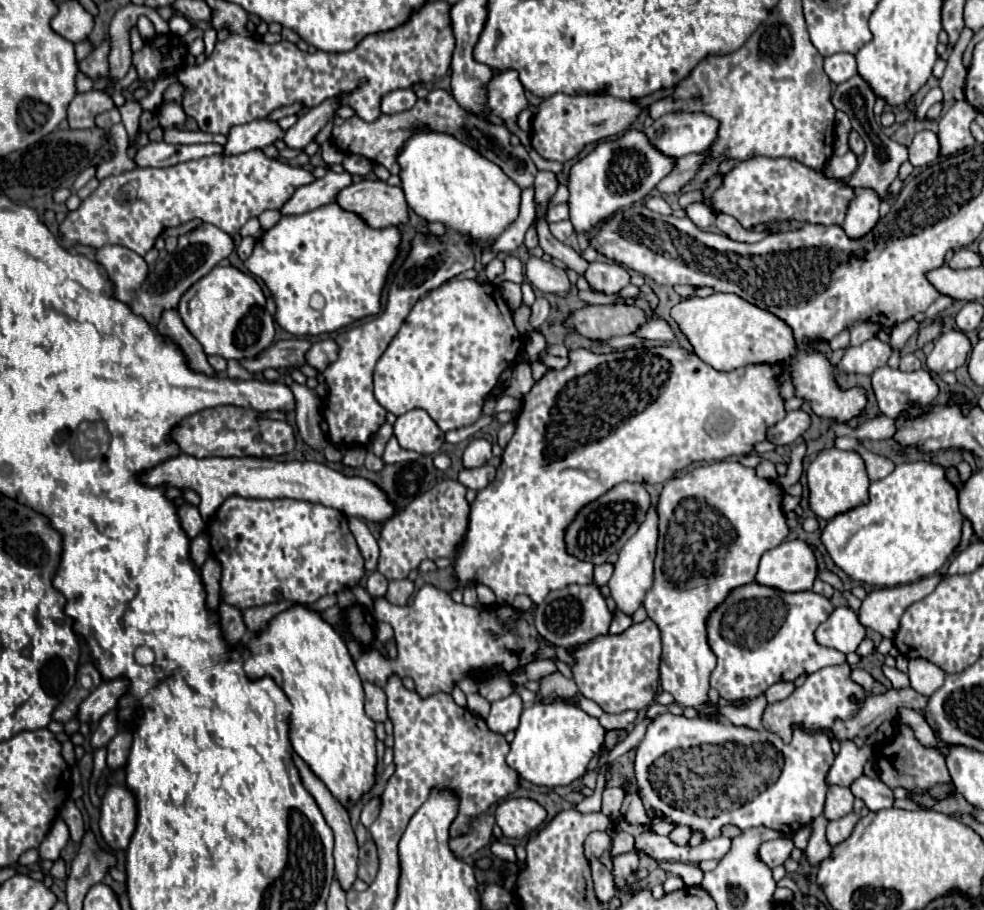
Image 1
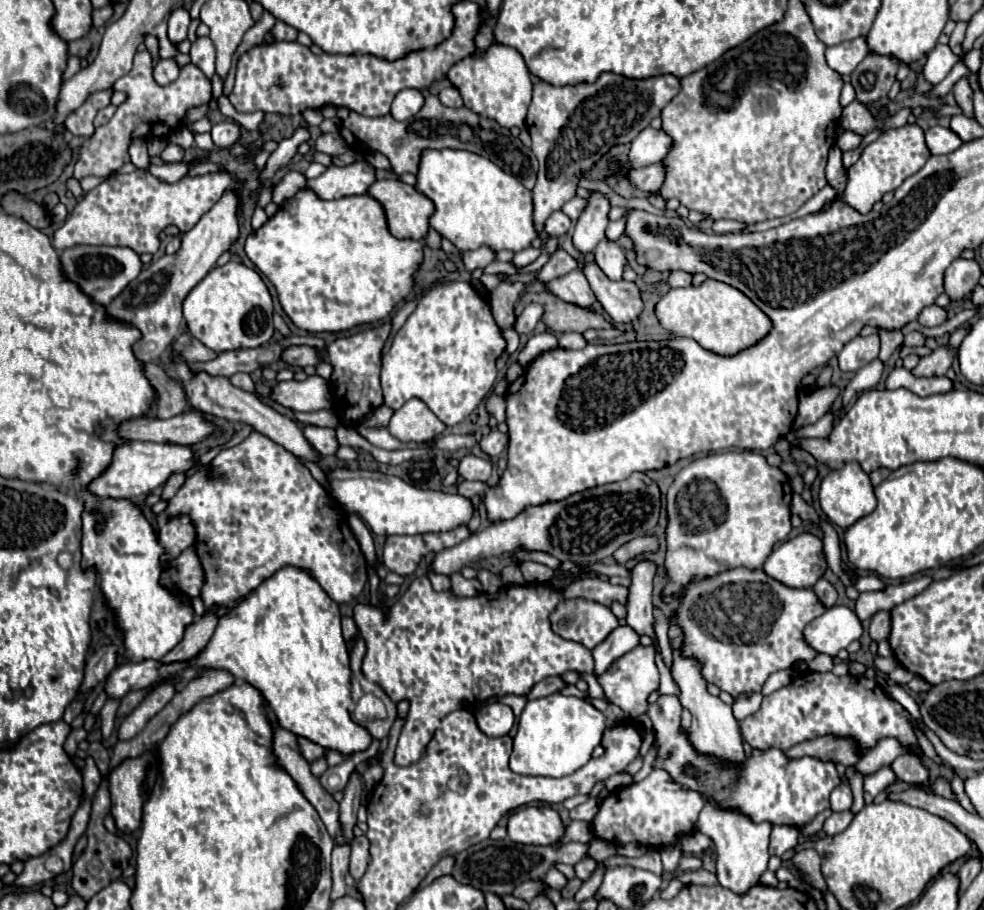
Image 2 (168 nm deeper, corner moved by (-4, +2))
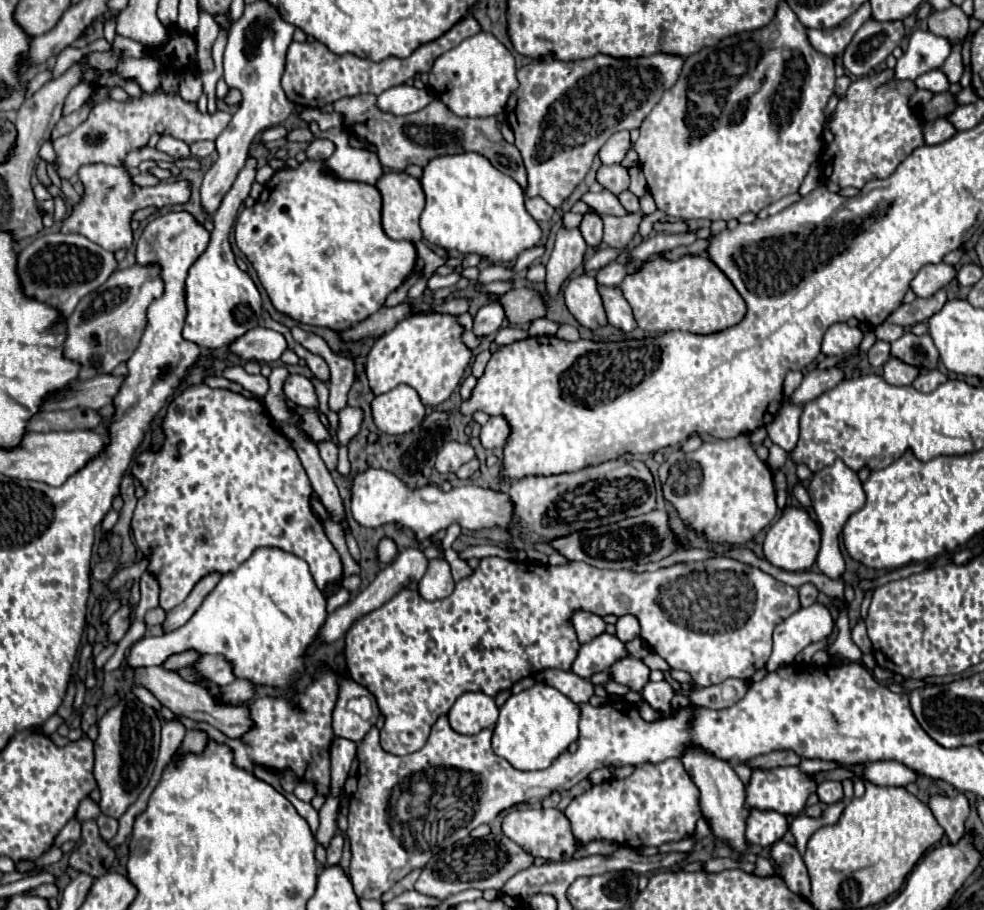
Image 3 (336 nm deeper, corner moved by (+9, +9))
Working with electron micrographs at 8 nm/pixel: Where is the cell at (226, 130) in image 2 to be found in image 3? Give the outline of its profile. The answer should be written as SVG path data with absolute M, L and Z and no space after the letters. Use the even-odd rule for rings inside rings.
M161 88L155 94L143 94L143 98L139 100L135 98L131 98L129 102L107 100L105 104L93 106L89 118L71 134L53 140L53 150L57 156L55 160L57 174L59 178L71 178L79 170L79 166L95 162L123 166L125 156L133 150L145 148L153 134L169 134L187 144L199 140L217 140L217 136L227 128L229 122L231 122L229 112L217 110L213 116L201 114L195 104L183 102L177 92L165 94Z

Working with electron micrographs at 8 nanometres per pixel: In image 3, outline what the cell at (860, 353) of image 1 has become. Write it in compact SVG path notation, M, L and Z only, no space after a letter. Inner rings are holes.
M833 324L823 336L821 352L825 356L843 356L847 352L853 352L861 340L863 332L859 328L849 328L847 324Z

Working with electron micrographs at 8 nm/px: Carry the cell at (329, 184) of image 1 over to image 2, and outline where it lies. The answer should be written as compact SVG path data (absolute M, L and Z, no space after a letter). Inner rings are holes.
M358 159L348 167L328 167L320 177L308 179L308 189L320 199L340 199L348 195L364 195L374 183L374 167Z

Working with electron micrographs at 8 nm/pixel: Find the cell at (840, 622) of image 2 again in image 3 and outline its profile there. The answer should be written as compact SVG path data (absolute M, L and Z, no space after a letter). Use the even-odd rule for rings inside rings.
M813 604L797 610L773 632L773 654L767 662L767 670L773 672L781 666L793 664L795 656L809 644L825 640L833 630L833 618L829 608L823 604Z

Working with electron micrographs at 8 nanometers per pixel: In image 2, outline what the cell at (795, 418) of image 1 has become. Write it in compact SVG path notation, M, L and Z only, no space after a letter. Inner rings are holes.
M824 387L820 391L814 391L814 393L802 397L792 429L802 429L806 425L816 423L820 417L824 417L826 411L830 409L832 401L836 399L836 395L838 395L836 387Z

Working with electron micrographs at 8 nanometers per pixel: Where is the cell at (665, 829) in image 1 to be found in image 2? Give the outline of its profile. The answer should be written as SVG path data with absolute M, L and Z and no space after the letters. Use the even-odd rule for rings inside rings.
M654 769L640 783L612 791L598 809L592 821L594 835L608 843L640 843L646 847L670 847L684 835L696 829L698 815L704 807L704 799L698 793L682 791L676 783L668 781L668 773Z

